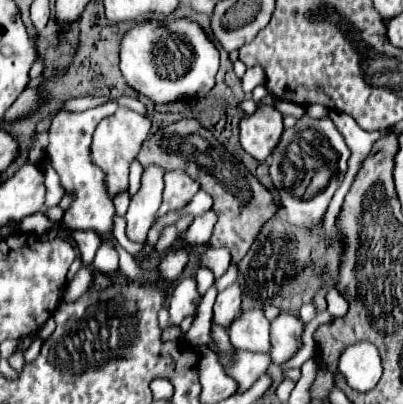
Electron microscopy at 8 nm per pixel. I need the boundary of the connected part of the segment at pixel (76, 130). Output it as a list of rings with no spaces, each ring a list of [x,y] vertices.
[[[114,103],[96,107],[96,109],[88,109],[80,115],[76,113],[58,113],[52,121],[50,127],[50,145],[46,149],[46,153],[52,159],[52,167],[56,169],[56,173],[60,175],[60,183],[66,189],[66,193],[74,195],[72,205],[68,207],[68,227],[72,229],[96,229],[100,233],[104,231],[112,231],[112,215],[114,215],[114,205],[112,205],[112,197],[108,193],[108,185],[106,185],[106,173],[92,161],[92,153],[90,153],[90,145],[92,145],[92,135],[94,129],[98,127],[98,123],[112,115],[116,111]]]

